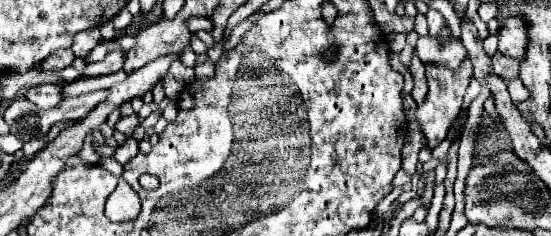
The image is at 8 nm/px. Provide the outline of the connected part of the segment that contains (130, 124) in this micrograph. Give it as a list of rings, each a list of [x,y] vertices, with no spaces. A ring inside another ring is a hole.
[[[134,113],[134,115],[128,115],[128,117],[120,117],[120,121],[114,125],[114,131],[120,131],[122,135],[130,137],[134,133],[136,125],[138,125],[138,115]]]

